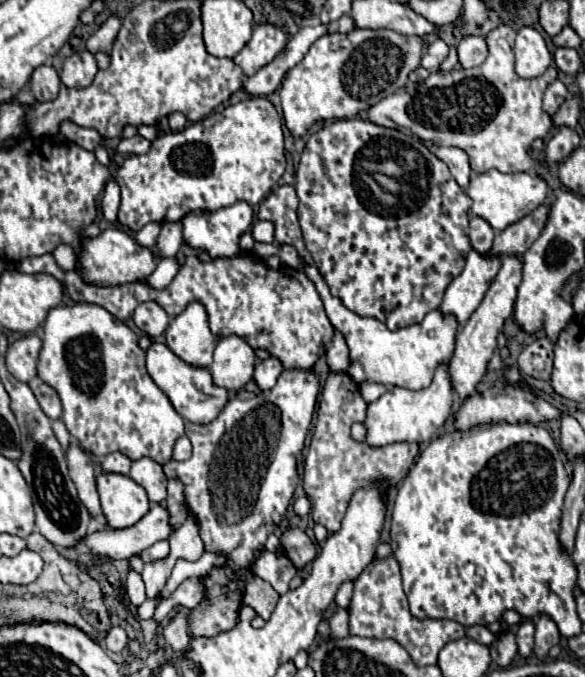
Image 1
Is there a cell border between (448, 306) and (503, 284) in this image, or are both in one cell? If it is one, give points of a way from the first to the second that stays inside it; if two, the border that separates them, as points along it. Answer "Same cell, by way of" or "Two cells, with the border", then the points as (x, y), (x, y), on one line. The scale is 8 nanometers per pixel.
Two cells, with the border (460, 325), (468, 321), (470, 315), (476, 311), (482, 299), (486, 296), (492, 281), (500, 270), (501, 256)

